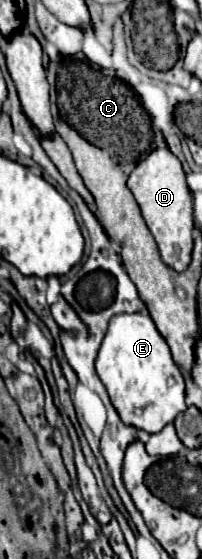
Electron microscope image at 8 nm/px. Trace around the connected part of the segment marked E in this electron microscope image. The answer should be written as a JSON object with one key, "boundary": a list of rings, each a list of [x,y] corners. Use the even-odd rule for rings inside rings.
{"boundary":[[[116,314],[110,320],[108,332],[102,340],[98,358],[96,358],[96,372],[110,394],[110,400],[126,426],[134,426],[136,430],[146,430],[148,434],[160,432],[166,424],[174,422],[174,418],[186,410],[184,404],[184,376],[178,364],[172,360],[170,348],[166,340],[156,330],[150,316],[144,314]]]}

